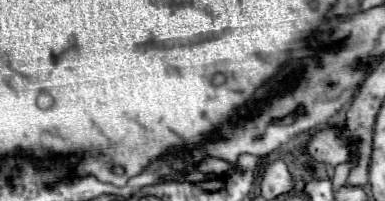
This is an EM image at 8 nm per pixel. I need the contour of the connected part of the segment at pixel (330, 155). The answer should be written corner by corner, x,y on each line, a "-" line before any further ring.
325,129
319,131
307,145
307,153
313,161
327,163
331,167
337,167
339,163
345,163
349,157
347,143
341,139
341,131
337,129

